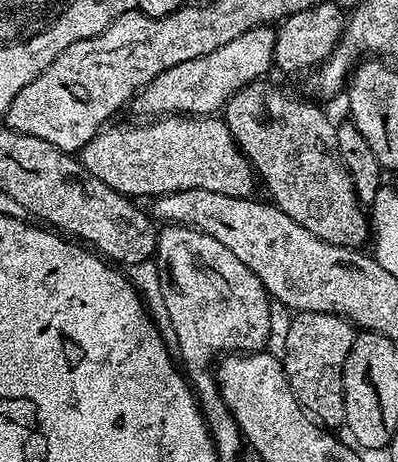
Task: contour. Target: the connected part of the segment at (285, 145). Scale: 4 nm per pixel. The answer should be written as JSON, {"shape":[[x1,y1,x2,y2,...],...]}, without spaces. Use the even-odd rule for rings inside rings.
{"shape":[[267,80,249,82,227,100,224,107,224,121,234,137,234,143,245,154,254,173,266,185,269,197,275,206,281,208,300,228,308,228,312,236,337,246,361,247,362,241,372,234,372,222,364,204,356,196,342,157,338,155,338,126,330,123,330,118,318,106,305,102,302,98,293,98,285,94,278,86]]}

